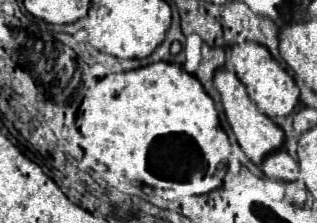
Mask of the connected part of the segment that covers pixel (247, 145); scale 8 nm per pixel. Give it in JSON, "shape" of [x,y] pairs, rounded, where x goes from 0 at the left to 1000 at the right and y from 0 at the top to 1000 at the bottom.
{"shape":[[[691,296],[672,332],[672,386],[678,404],[691,413],[697,430],[697,457],[703,457],[703,493],[710,493],[710,520],[716,520],[716,547],[741,601],[741,628],[748,646],[760,655],[760,673],[804,726],[804,735],[823,735],[823,709],[874,664],[886,637],[893,637],[893,592],[830,511],[804,484],[804,466],[792,457],[779,404],[767,395],[767,377],[754,368],[754,350],[741,341],[741,323],[716,314],[710,296]]]}

